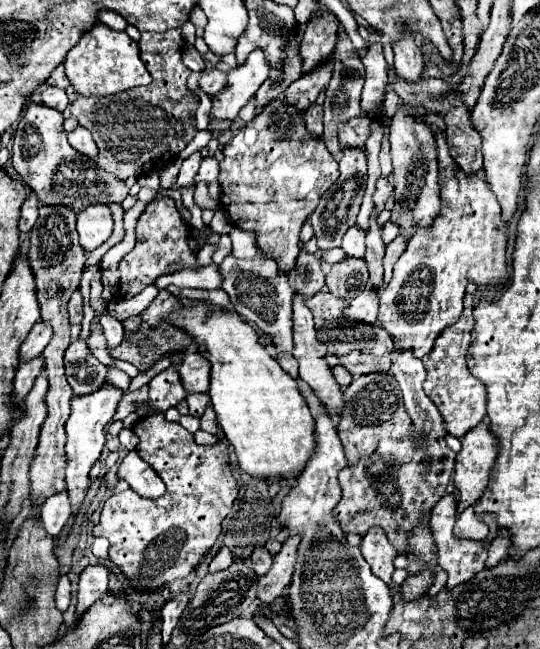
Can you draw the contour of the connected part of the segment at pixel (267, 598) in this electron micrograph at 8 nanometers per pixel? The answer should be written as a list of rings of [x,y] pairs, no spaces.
[[[292,535],[282,543],[282,549],[274,555],[274,565],[270,567],[270,571],[262,577],[258,577],[258,597],[260,597],[260,605],[268,605],[272,603],[278,595],[284,595],[290,581],[292,581],[292,573],[296,567],[296,555],[298,555],[298,547],[300,547],[302,537],[300,535]]]

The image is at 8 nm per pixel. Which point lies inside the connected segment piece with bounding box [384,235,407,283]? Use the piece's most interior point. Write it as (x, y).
(398, 246)

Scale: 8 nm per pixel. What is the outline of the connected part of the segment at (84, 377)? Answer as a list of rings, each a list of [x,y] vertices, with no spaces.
[[[82,339],[70,343],[70,347],[66,349],[64,367],[66,367],[66,377],[74,395],[92,393],[92,389],[98,389],[98,385],[106,381],[106,367],[96,357],[94,357],[94,363],[90,363],[88,361],[90,355],[92,353],[86,341]]]

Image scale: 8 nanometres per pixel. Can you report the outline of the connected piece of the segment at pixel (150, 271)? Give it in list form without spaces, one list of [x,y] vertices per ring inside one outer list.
[[[160,197],[152,201],[144,213],[140,215],[136,223],[136,245],[134,249],[122,257],[120,261],[120,285],[118,285],[118,297],[120,299],[132,299],[136,293],[140,293],[146,285],[154,283],[160,275],[170,271],[172,267],[182,269],[196,269],[198,265],[198,253],[190,249],[190,227],[182,221],[174,199]]]

